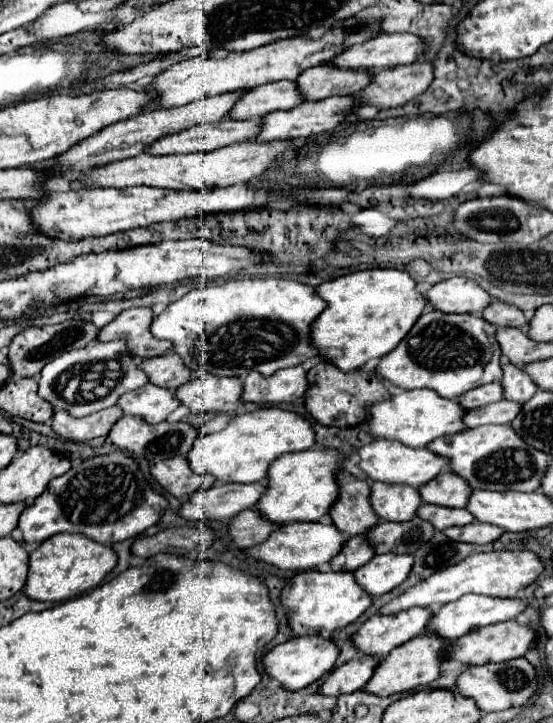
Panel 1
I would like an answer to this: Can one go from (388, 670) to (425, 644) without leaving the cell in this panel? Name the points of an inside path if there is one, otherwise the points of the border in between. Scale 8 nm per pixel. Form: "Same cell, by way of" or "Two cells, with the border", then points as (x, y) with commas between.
Same cell, by way of (408, 657)

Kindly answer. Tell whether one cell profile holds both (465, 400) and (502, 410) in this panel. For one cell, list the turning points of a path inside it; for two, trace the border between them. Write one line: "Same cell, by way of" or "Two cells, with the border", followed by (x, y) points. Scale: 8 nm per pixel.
Two cells, with the border (466, 410), (478, 409), (479, 407), (484, 407), (489, 403), (501, 401), (501, 399), (504, 398)

